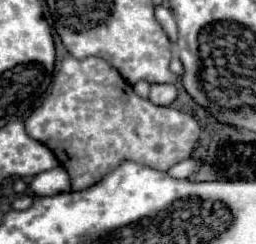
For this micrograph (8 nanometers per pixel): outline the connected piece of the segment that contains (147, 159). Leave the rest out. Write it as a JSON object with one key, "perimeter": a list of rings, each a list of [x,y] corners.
{"perimeter":[[[67,55],[55,73],[51,93],[47,99],[27,117],[25,131],[29,137],[47,145],[59,163],[65,167],[71,179],[71,189],[81,191],[99,181],[103,175],[113,171],[121,161],[129,159],[159,171],[167,171],[171,165],[187,159],[199,139],[199,123],[193,115],[177,111],[173,107],[159,107],[149,99],[139,97],[133,87],[121,77],[121,73],[103,61],[101,57],[73,59]]]}

